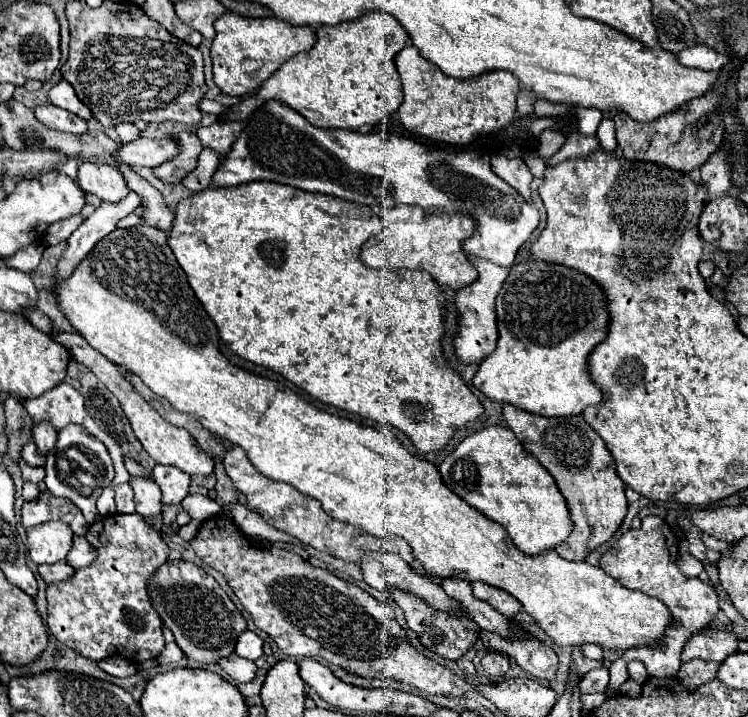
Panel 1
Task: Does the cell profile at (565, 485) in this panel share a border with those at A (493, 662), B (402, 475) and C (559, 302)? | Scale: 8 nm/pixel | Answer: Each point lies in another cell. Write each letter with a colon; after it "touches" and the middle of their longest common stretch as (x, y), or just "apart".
A: apart
B: touches (565, 558)
C: touches (539, 414)

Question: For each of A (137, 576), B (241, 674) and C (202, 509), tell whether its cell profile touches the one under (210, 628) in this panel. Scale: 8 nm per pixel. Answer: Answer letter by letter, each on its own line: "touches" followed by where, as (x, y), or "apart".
A: touches (149, 595)
B: touches (225, 656)
C: apart

